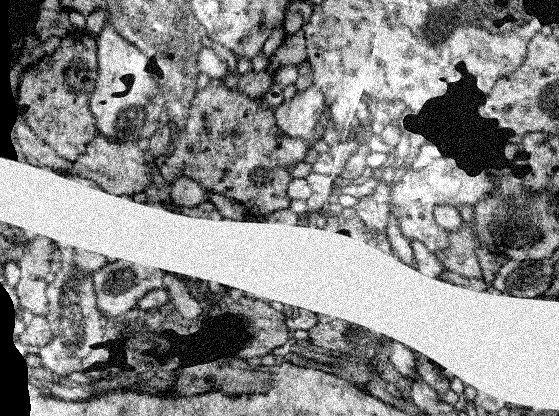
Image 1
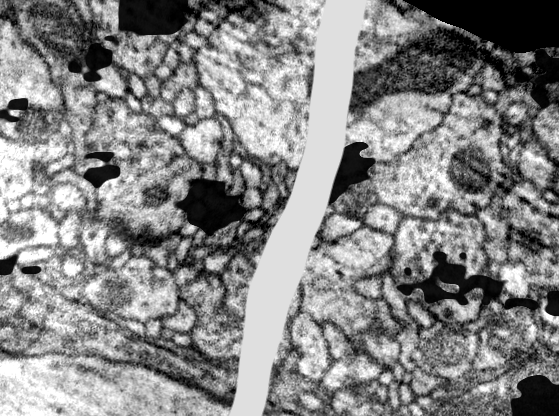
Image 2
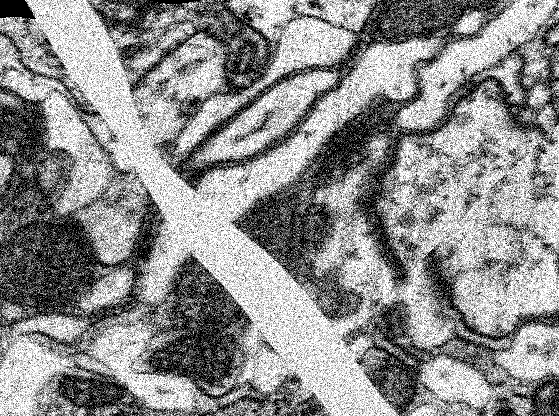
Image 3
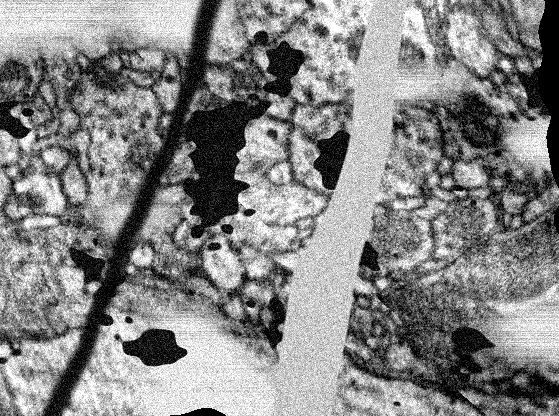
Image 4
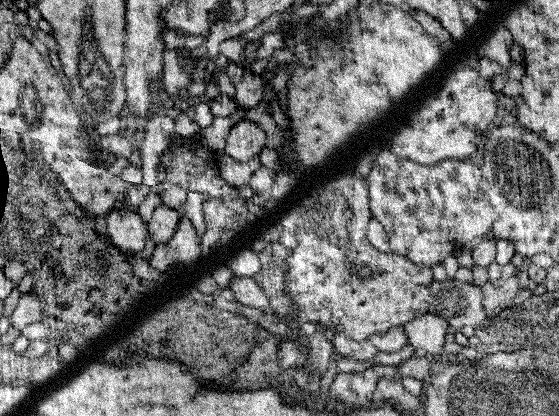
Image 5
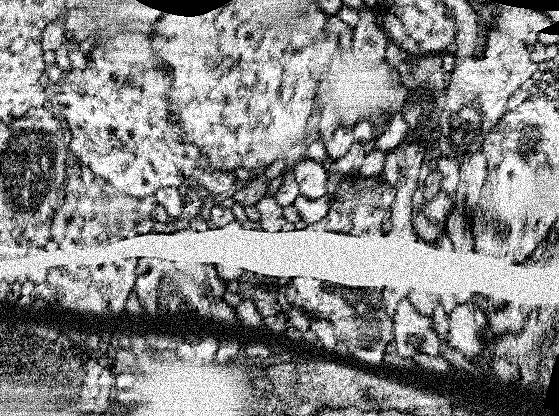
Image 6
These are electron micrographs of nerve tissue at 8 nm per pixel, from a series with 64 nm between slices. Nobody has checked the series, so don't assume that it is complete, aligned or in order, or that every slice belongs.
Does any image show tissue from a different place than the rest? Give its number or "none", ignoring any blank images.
3

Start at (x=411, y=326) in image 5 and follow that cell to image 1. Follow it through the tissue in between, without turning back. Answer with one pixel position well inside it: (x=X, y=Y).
(x=537, y=234)

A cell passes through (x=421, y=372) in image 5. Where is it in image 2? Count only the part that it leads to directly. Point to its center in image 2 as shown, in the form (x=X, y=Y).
(x=375, y=392)

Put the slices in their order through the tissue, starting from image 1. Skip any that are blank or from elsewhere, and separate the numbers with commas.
1, 2, 4, 6, 5

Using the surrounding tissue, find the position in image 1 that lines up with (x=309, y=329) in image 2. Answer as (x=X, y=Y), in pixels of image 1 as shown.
(x=404, y=251)

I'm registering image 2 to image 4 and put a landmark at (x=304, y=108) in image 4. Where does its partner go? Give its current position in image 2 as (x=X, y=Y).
(x=404, y=223)

